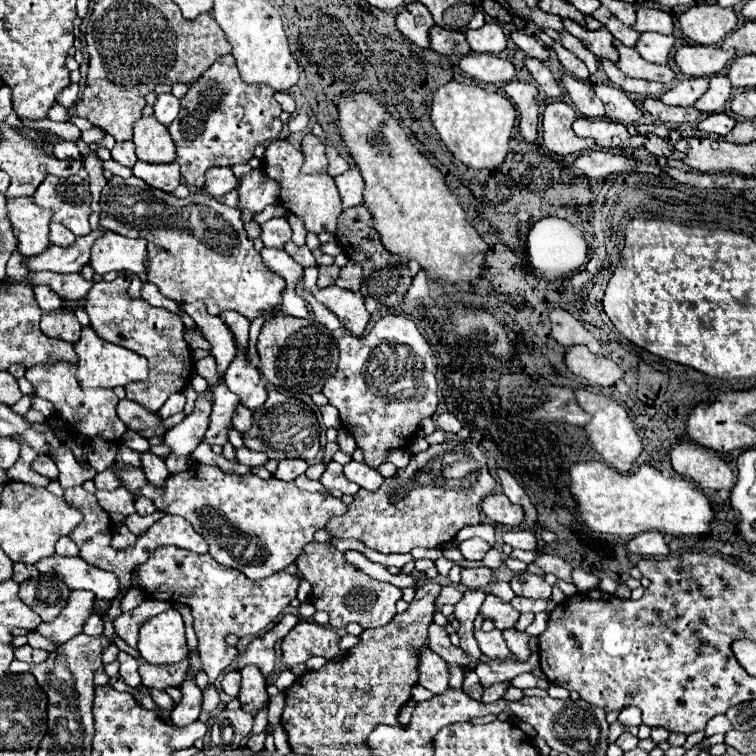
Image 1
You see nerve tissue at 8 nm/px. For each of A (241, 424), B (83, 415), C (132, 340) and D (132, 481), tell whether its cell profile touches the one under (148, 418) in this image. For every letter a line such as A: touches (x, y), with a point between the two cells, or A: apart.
A: apart
B: touches (119, 416)
C: touches (141, 404)
D: apart

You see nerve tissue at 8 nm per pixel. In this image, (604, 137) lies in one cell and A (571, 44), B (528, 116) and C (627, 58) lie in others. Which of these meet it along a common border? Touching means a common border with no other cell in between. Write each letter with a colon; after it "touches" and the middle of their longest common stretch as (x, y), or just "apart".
A: apart
B: apart
C: apart

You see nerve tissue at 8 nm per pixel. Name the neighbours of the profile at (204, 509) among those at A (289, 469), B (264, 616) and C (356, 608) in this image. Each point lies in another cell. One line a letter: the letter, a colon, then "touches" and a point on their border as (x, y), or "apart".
A: touches (282, 479)
B: touches (241, 571)
C: touches (302, 549)

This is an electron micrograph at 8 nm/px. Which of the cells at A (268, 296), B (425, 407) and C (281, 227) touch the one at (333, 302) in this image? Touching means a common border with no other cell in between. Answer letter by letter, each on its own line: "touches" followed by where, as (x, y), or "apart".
A: apart
B: touches (355, 335)
C: apart

